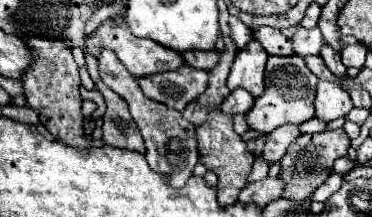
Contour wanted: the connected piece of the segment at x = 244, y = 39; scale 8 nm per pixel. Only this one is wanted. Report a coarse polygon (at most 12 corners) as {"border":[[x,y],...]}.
{"border":[[237,16],[229,18],[229,36],[237,52],[253,40],[251,32]]}

